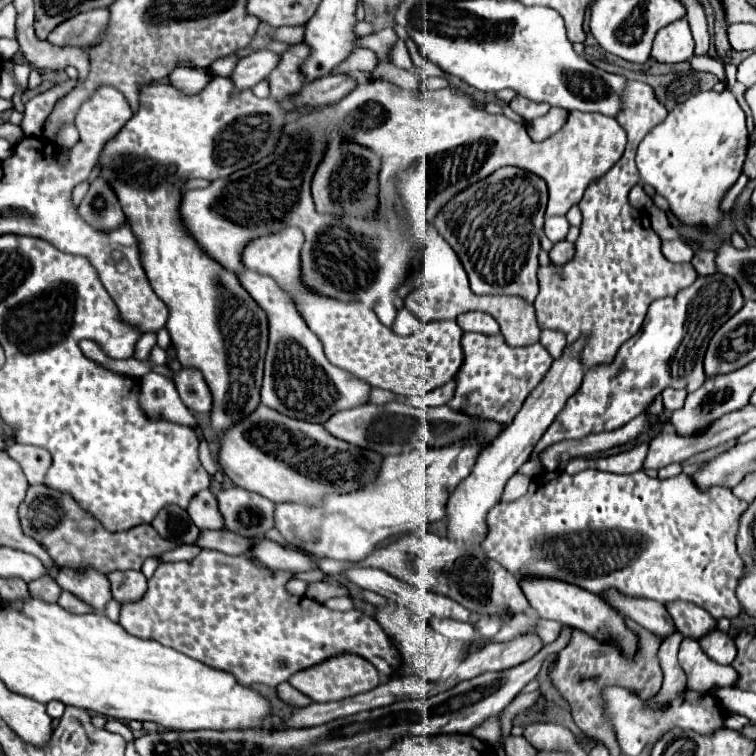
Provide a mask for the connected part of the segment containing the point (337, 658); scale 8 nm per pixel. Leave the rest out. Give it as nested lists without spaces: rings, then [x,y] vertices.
[[[341,652],[341,654],[331,656],[329,660],[323,660],[315,666],[295,672],[289,678],[289,682],[297,686],[299,692],[307,694],[313,702],[333,702],[333,700],[343,700],[343,698],[373,690],[375,686],[379,686],[379,672],[369,660],[355,656],[351,652]]]

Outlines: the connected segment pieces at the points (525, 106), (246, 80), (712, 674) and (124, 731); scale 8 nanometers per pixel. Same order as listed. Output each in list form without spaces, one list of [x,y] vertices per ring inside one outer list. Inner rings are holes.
[[[517,96],[511,100],[509,104],[513,108],[513,112],[517,112],[521,118],[525,118],[525,122],[531,122],[543,114],[547,114],[547,110],[551,108],[549,104],[543,104],[543,102],[533,102],[529,98],[523,98],[523,96]]]
[[[257,50],[239,60],[237,68],[231,74],[231,80],[237,88],[253,88],[257,82],[267,78],[271,70],[279,64],[279,54],[273,50]]]
[[[683,638],[679,648],[679,664],[687,674],[689,688],[701,688],[709,692],[713,686],[735,686],[739,680],[733,666],[713,664],[713,660],[709,660],[705,652],[701,652],[697,640]]]
[[[109,720],[105,728],[107,728],[109,732],[117,732],[117,734],[121,734],[127,742],[131,742],[131,740],[133,740],[133,734],[131,734],[129,726],[125,726],[125,724],[123,724],[123,722],[119,722],[119,720]]]

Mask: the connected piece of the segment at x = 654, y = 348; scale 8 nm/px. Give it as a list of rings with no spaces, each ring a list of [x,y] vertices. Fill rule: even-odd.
[[[721,272],[699,276],[695,284],[679,290],[675,296],[655,300],[645,316],[641,330],[627,340],[613,364],[597,366],[583,378],[579,390],[567,400],[555,422],[537,442],[531,458],[519,468],[521,474],[535,476],[541,470],[537,454],[549,444],[561,440],[579,440],[589,434],[609,432],[625,426],[631,418],[639,416],[649,402],[667,386],[697,390],[705,382],[703,358],[709,340],[735,312],[745,304],[739,284]]]

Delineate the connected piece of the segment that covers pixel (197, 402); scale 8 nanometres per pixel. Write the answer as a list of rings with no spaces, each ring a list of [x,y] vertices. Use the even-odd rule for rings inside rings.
[[[183,368],[173,376],[173,380],[183,404],[191,412],[209,412],[211,396],[201,372],[197,372],[195,368]]]

